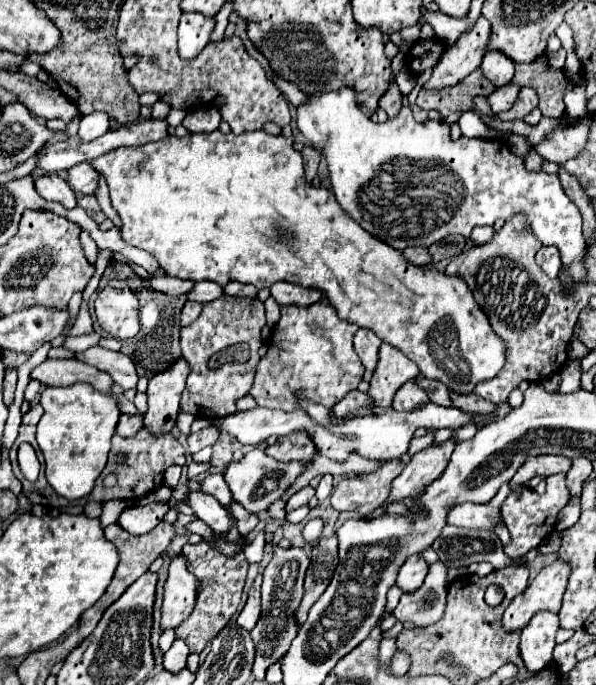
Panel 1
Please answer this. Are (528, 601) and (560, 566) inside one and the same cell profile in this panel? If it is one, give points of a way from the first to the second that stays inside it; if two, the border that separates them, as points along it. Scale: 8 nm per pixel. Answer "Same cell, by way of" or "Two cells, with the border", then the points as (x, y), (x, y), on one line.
Same cell, by way of (542, 594), (550, 577)

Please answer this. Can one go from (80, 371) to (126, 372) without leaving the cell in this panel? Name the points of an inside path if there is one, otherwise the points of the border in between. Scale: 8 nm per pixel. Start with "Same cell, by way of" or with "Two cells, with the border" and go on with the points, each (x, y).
Two cells, with the border (77, 358), (100, 371), (104, 371), (104, 373), (109, 373), (112, 382)

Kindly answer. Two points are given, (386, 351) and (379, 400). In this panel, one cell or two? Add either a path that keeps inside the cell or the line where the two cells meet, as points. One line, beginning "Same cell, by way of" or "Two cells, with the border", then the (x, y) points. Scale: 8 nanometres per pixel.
Same cell, by way of (380, 376)

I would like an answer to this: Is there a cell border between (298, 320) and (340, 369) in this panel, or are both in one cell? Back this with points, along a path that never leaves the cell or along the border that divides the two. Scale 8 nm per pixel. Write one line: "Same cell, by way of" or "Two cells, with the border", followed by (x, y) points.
Same cell, by way of (306, 356)

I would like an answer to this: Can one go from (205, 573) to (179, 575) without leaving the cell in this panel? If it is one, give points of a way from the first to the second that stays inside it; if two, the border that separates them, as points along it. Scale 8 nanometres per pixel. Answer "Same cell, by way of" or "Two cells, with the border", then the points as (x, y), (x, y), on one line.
Two cells, with the border (190, 614), (196, 604), (196, 595), (199, 593), (199, 581), (195, 575), (192, 575), (191, 570), (187, 566), (187, 561), (180, 554)

